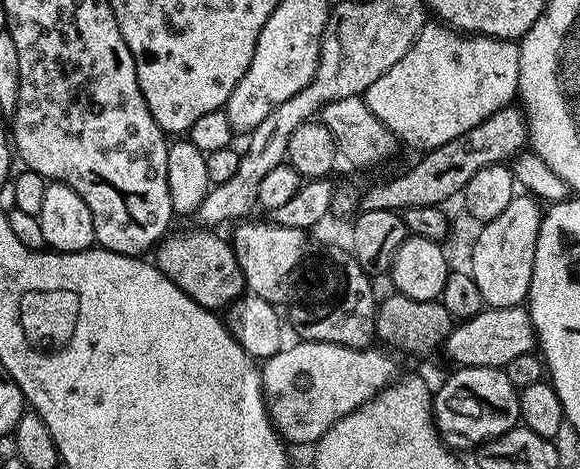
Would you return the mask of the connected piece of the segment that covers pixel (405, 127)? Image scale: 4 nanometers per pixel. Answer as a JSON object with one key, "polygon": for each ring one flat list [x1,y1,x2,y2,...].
{"polygon":[[435,21,426,23,406,56,392,65,378,81,374,81,364,94,365,103,374,115,403,142,405,140,418,151,432,150,470,132,509,106,517,94,520,48,513,40,479,33,469,35,448,27]]}

